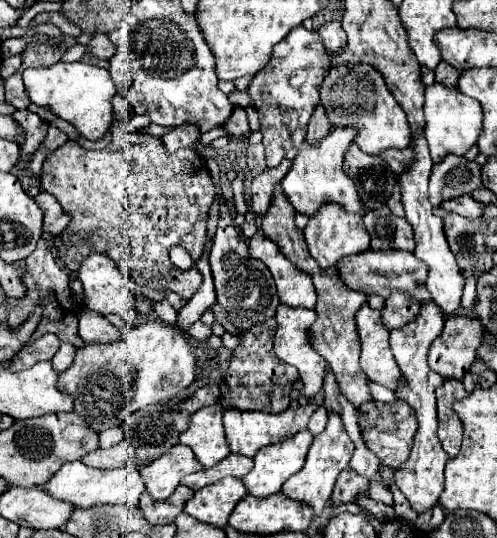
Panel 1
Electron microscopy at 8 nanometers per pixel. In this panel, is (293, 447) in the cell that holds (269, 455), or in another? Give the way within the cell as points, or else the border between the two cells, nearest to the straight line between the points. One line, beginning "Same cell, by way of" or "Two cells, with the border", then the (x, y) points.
Same cell, by way of (281, 455)

